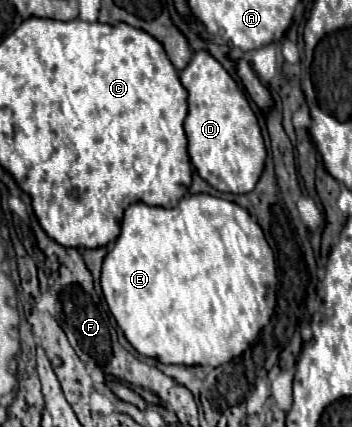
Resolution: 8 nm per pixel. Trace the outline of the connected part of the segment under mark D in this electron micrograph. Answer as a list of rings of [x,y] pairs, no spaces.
[[[200,50],[180,72],[180,82],[188,92],[188,116],[184,130],[188,154],[198,176],[218,192],[244,194],[254,190],[266,160],[266,148],[258,120],[234,78],[208,52]]]

